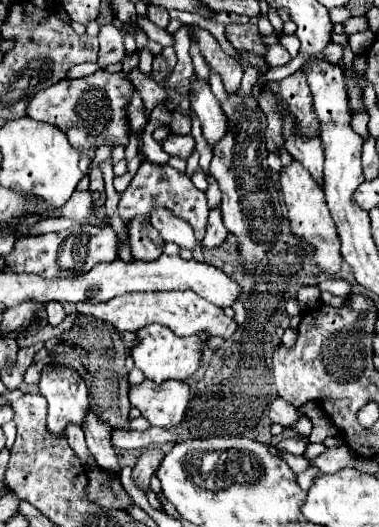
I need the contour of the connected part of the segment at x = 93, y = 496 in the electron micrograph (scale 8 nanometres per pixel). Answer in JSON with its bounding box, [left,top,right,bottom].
[88,469,134,511]

